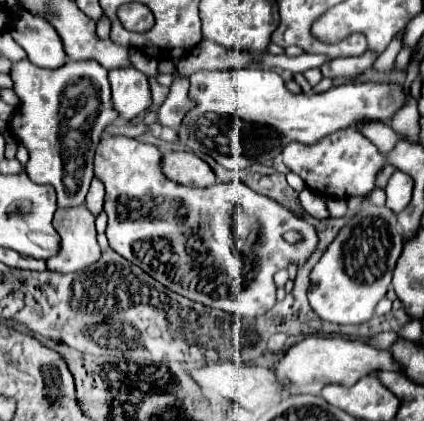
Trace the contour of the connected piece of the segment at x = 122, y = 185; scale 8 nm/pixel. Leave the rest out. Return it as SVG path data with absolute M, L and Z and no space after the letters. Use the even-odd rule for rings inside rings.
M104 135L94 155L94 177L102 181L106 189L104 211L108 215L106 237L110 247L130 263L142 267L142 271L150 273L150 277L170 291L192 301L238 317L264 315L272 309L276 299L276 287L272 281L274 273L284 269L290 261L298 265L304 263L318 243L316 231L310 223L296 217L278 201L252 191L240 179L232 183L216 183L206 189L192 189L166 179L160 171L160 151L154 145L128 137ZM226 211L232 213L232 231L242 267L230 269L216 265L220 271L216 279L214 273L194 269L192 255L182 255L186 249L182 243L186 243L186 235L192 235L196 227L210 225L208 219ZM238 213L244 213L242 223L238 223ZM180 231L186 231L186 235ZM286 231L298 231L302 241L286 243L282 237Z

